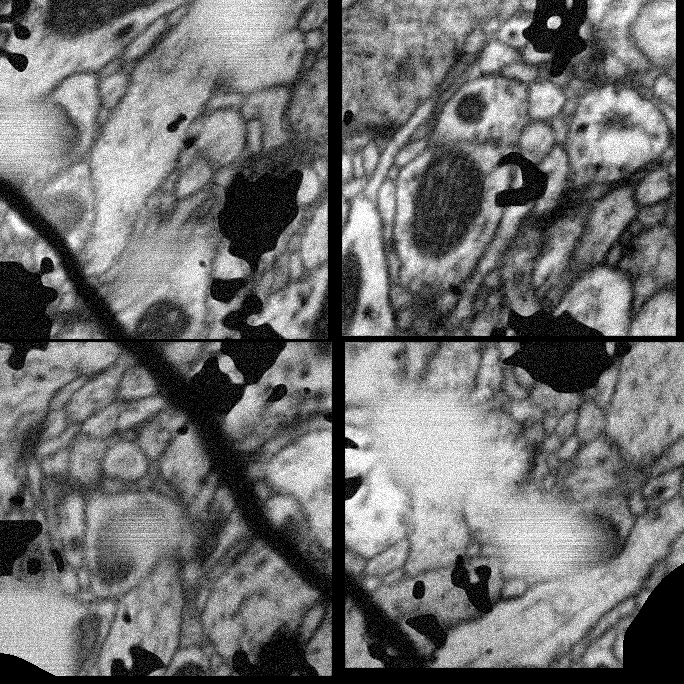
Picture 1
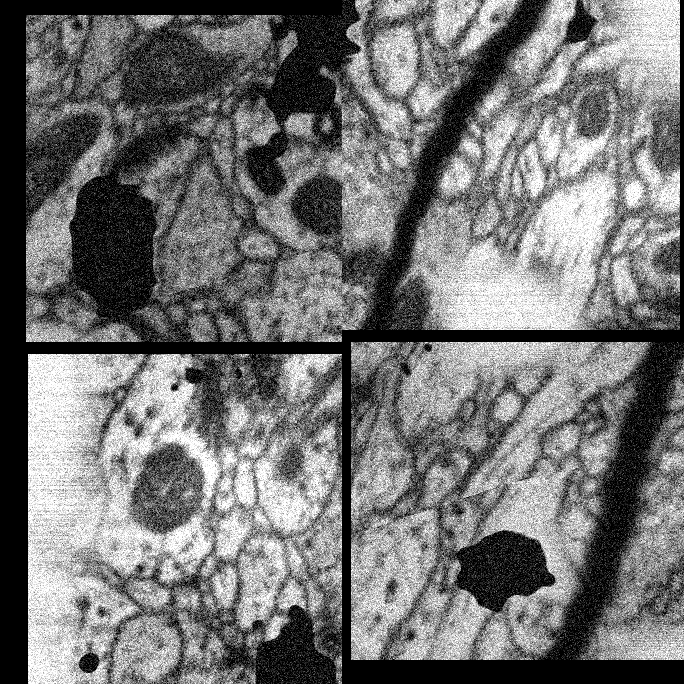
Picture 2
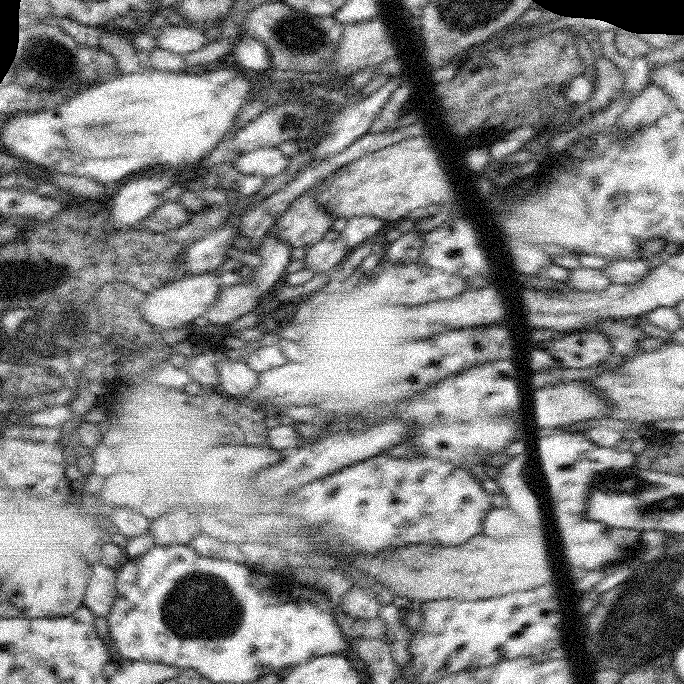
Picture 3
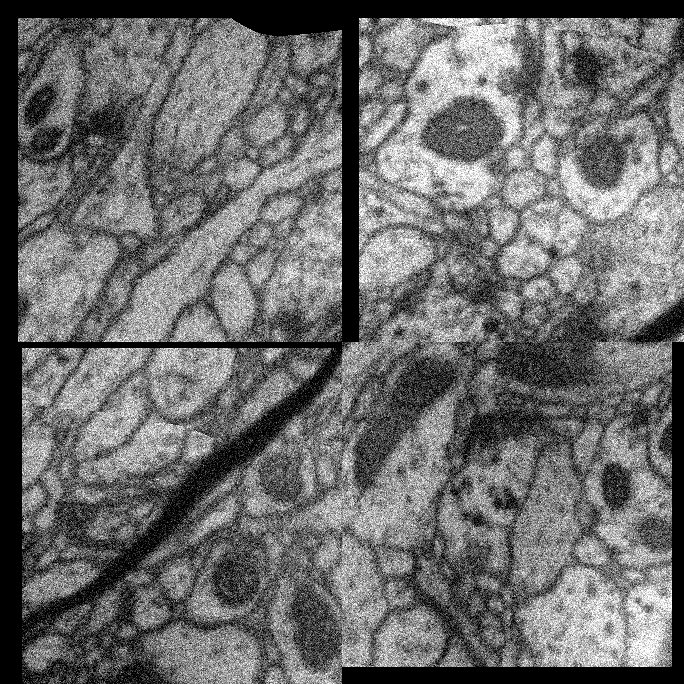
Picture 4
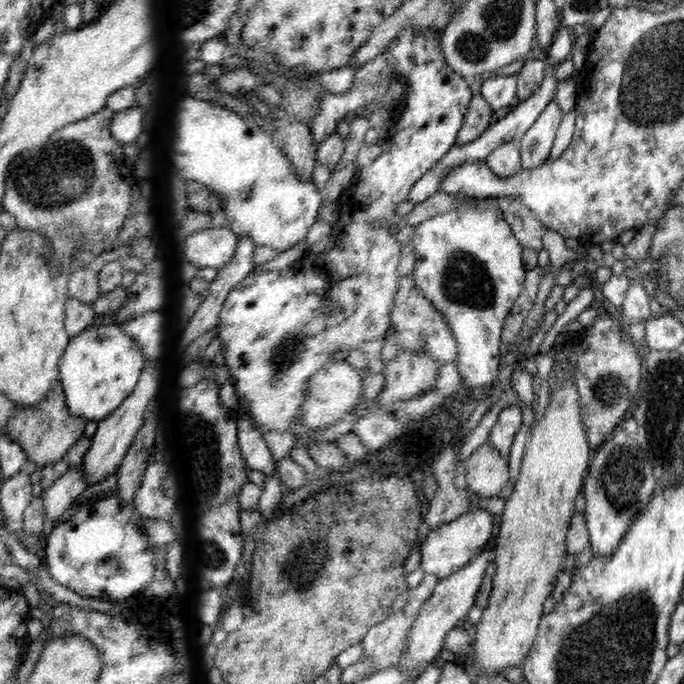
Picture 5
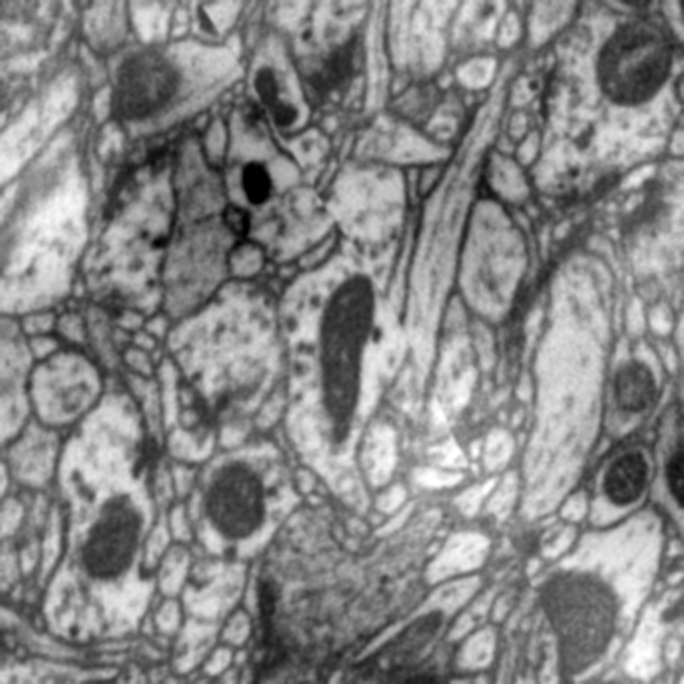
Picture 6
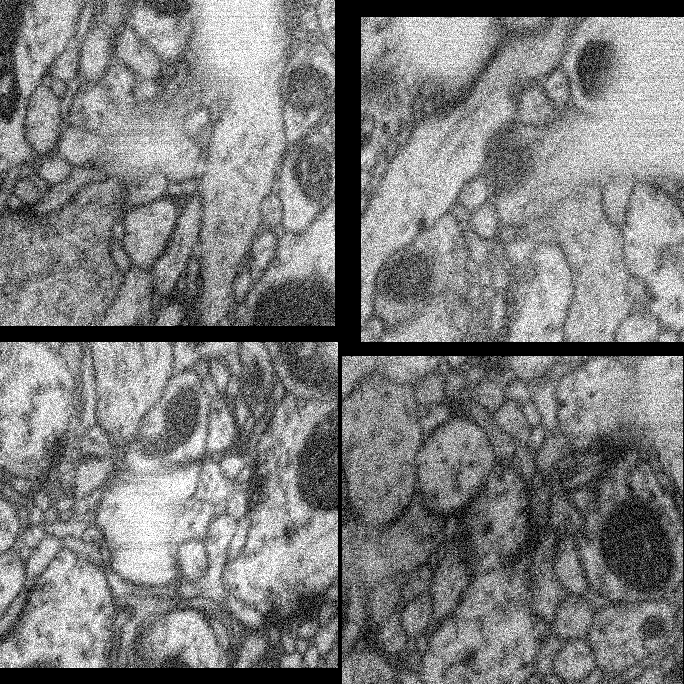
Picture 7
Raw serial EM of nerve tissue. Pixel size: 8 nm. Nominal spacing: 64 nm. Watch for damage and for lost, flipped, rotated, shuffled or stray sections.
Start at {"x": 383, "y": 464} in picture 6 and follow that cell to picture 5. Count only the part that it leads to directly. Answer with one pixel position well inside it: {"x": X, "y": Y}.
{"x": 336, "y": 385}

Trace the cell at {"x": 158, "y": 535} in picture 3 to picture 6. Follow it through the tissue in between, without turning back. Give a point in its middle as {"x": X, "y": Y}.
{"x": 174, "y": 572}

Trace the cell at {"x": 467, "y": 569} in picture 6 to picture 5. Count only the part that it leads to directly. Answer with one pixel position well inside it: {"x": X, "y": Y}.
{"x": 447, "y": 550}

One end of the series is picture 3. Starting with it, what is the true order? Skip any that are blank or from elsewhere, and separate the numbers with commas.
3, 2, 4, 6, 7, 1, 5

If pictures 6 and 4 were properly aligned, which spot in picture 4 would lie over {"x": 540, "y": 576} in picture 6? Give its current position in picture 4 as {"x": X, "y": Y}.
{"x": 125, "y": 645}

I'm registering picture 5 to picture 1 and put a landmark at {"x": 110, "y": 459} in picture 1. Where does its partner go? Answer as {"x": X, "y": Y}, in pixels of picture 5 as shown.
{"x": 513, "y": 88}

